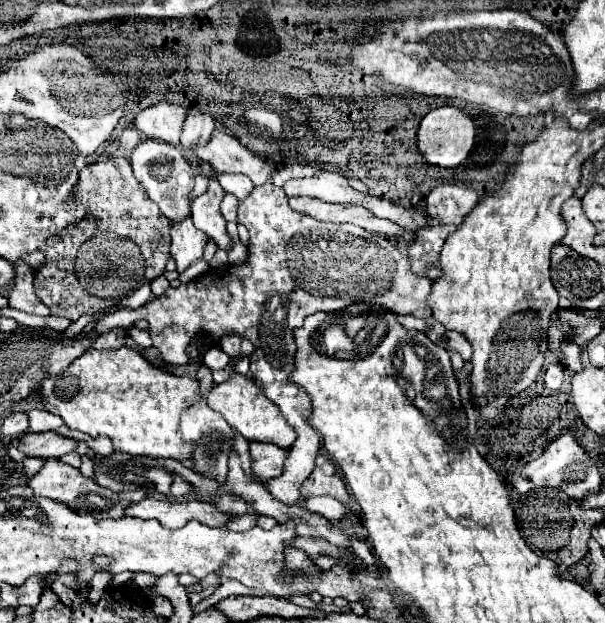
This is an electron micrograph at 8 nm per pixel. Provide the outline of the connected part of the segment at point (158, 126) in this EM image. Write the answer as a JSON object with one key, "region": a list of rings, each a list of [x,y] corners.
{"region":[[[160,101],[140,111],[134,117],[134,127],[142,131],[146,137],[154,137],[178,145],[184,117],[186,117],[184,105]]]}

